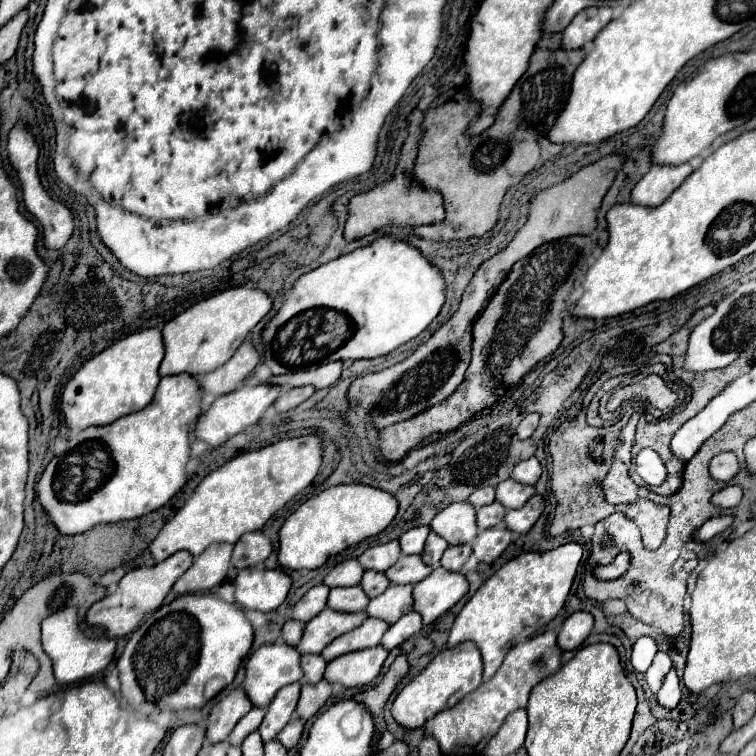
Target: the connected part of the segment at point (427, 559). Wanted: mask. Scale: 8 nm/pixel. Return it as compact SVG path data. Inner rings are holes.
M429 532L427 542L425 542L425 548L421 552L423 562L429 564L429 566L433 566L433 568L437 568L439 566L439 560L441 560L441 556L443 556L443 552L445 552L447 546L449 546L449 542L445 538L441 538L435 532Z

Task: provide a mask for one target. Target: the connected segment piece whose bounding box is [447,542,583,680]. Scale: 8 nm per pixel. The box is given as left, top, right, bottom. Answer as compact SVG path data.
M563 544L555 550L549 550L549 552L525 552L513 560L509 560L505 566L501 566L473 596L471 600L463 606L463 610L457 614L455 622L453 622L453 628L449 632L449 642L447 646L457 646L461 642L475 642L477 648L481 650L481 656L483 656L483 662L485 662L485 668L483 668L483 680L489 680L497 668L501 666L505 654L517 644L521 642L523 638L527 638L531 632L535 632L539 626L545 626L549 624L557 614L559 610L563 608L565 600L567 600L567 594L571 590L571 584L573 584L573 578L575 578L575 572L577 572L577 566L579 566L579 560L583 556L583 550L579 544Z

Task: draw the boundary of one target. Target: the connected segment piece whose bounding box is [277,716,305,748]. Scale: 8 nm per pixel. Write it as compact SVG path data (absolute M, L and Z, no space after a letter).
M295 716L295 718L277 734L277 740L279 740L285 748L293 748L293 746L299 742L299 738L301 738L303 726L305 726L305 722Z

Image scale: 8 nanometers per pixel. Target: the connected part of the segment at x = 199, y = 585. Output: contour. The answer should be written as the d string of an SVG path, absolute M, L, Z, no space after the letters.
M211 544L175 582L173 592L179 596L187 592L209 592L213 586L221 584L229 570L231 550L231 544Z

